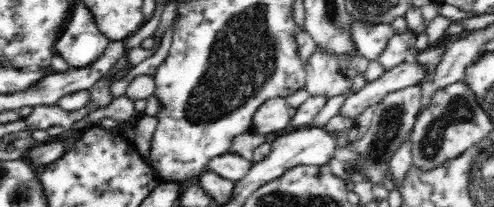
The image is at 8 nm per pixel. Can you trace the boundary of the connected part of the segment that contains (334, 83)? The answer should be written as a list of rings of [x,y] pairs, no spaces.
[[[316,46],[312,57],[306,61],[305,89],[314,95],[326,95],[328,99],[352,86],[354,73],[345,71],[348,58],[327,53],[322,46]]]

